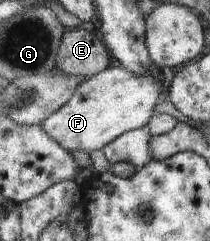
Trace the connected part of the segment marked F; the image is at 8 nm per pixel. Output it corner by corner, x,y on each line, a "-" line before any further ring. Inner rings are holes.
121,66
105,67
104,70
97,72
94,76
85,78
77,86
69,101
48,118
45,118
40,126
49,138
61,146
62,150
67,152
69,150
81,150
88,154
91,150
100,150
121,134
145,126
153,115
154,106
162,100
161,96
163,95
161,93
165,88
161,75
155,68
149,70
149,75
137,75
128,72

